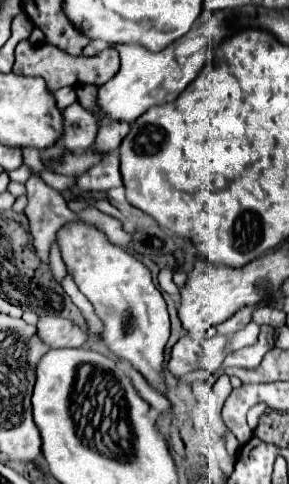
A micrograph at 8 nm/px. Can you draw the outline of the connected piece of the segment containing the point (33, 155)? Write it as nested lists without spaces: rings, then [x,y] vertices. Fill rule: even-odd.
[[[21,148],[21,152],[23,152],[23,162],[29,166],[29,168],[33,168],[33,170],[37,170],[37,172],[41,172],[45,166],[43,166],[43,162],[41,162],[41,152],[37,150],[37,148]]]

